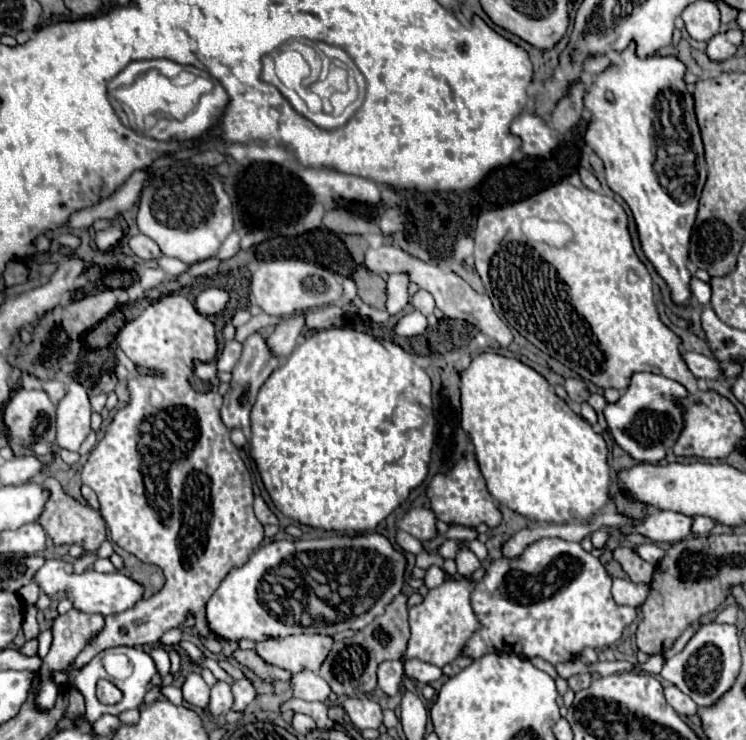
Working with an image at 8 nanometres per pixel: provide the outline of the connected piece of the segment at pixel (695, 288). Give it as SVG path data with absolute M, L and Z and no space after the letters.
M692 277L689 286L693 297L701 304L708 304L711 298L711 287L709 283Z

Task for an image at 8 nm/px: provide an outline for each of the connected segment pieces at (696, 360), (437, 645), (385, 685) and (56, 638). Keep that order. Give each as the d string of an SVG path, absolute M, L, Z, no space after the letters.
M681 352L687 368L691 370L691 374L695 378L717 378L717 380L725 380L723 374L719 372L719 364L715 364L713 358L707 358L707 356L701 356L701 354L695 354L695 352Z
M455 580L443 582L439 588L427 592L423 604L411 608L409 612L411 638L403 660L419 658L423 662L441 668L459 656L459 648L463 648L463 640L467 640L467 636L471 636L471 632L479 628L479 622L471 612L471 600L469 600L471 584L473 582L455 582Z
M399 660L395 662L383 662L379 666L377 678L379 678L379 688L387 694L387 696L395 696L401 688L401 676L403 676L403 664Z
M71 608L53 622L53 644L49 654L43 658L43 674L53 670L67 670L67 666L77 658L85 644L103 628L103 616L85 614Z

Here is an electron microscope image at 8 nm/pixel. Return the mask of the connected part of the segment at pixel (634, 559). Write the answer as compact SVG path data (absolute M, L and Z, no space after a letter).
M623 548L629 554L613 554L613 558L621 564L621 568L629 574L633 582L651 582L655 574L655 564L645 562L633 548Z

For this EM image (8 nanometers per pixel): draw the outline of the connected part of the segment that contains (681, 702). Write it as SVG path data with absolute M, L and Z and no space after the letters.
M667 686L665 688L665 700L673 706L673 710L679 714L679 716L693 716L697 714L697 704L683 692L679 692L679 688L675 686Z

